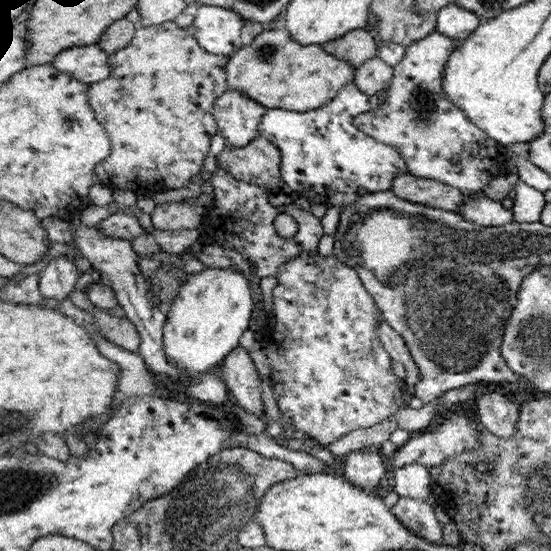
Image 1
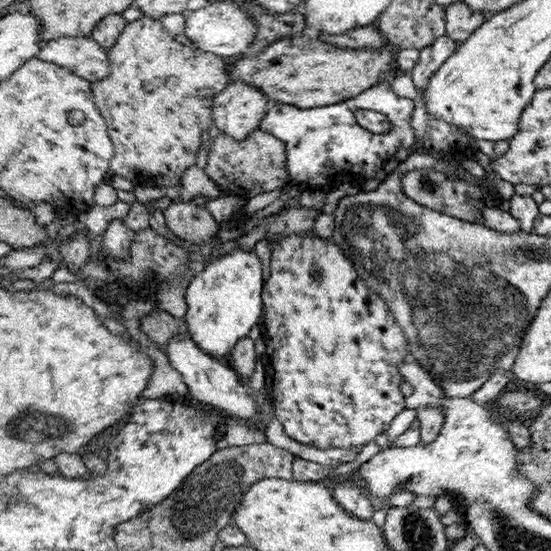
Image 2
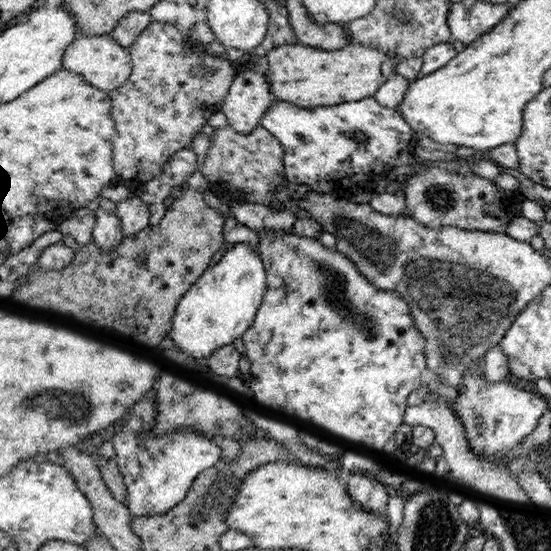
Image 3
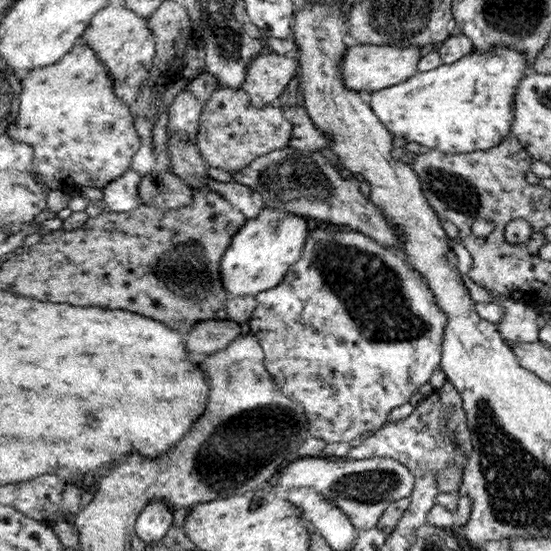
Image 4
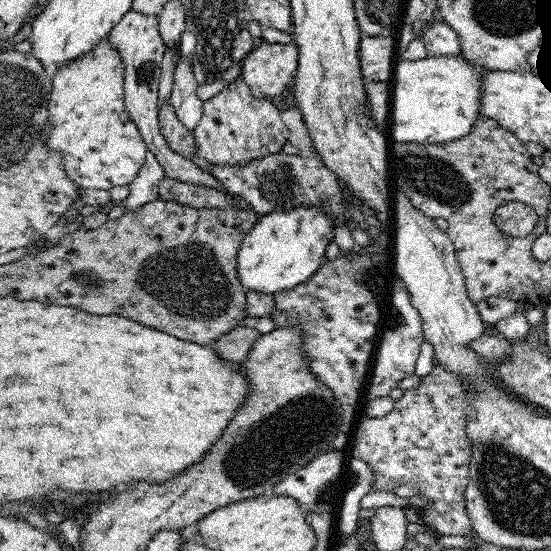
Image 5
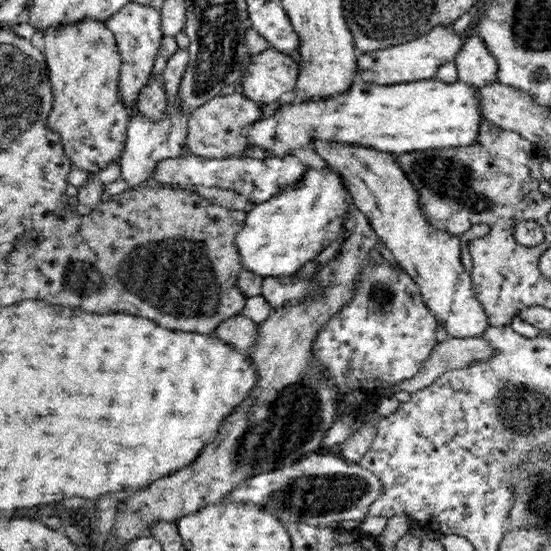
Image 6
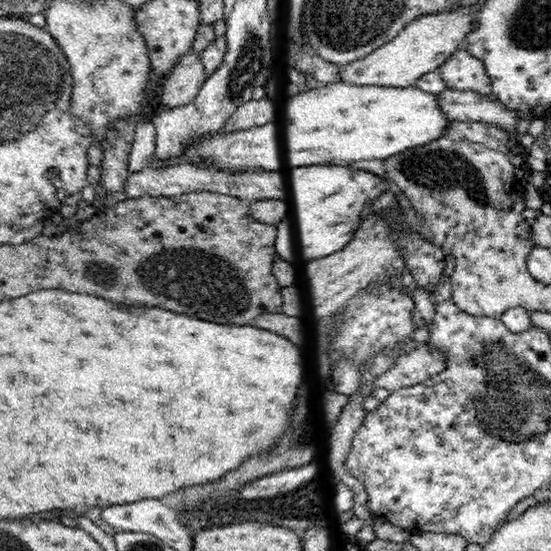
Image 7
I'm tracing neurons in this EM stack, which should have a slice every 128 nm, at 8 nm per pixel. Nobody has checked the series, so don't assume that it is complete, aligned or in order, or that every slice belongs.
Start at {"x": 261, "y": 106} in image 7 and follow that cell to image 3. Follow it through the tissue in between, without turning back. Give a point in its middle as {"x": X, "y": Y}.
{"x": 253, "y": 166}

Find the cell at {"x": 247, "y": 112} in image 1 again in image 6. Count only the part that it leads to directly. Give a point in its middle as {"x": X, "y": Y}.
{"x": 271, "y": 74}

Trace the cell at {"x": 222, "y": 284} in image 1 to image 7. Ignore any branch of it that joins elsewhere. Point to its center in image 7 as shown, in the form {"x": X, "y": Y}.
{"x": 306, "y": 220}

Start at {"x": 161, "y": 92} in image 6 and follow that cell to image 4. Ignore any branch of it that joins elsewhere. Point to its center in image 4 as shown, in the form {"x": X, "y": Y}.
{"x": 162, "y": 265}

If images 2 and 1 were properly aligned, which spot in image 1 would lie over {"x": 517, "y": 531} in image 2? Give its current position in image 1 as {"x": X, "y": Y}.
{"x": 525, "y": 546}

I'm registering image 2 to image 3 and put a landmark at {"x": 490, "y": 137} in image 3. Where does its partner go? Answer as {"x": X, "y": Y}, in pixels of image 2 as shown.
{"x": 484, "y": 132}

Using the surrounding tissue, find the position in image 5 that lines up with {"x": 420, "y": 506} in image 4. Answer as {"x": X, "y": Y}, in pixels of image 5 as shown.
{"x": 401, "y": 500}

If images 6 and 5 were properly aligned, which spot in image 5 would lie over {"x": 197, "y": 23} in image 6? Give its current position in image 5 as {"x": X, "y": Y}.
{"x": 201, "y": 14}

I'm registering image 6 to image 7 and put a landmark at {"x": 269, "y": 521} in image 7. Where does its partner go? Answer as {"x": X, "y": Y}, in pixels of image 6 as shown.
{"x": 250, "y": 517}

